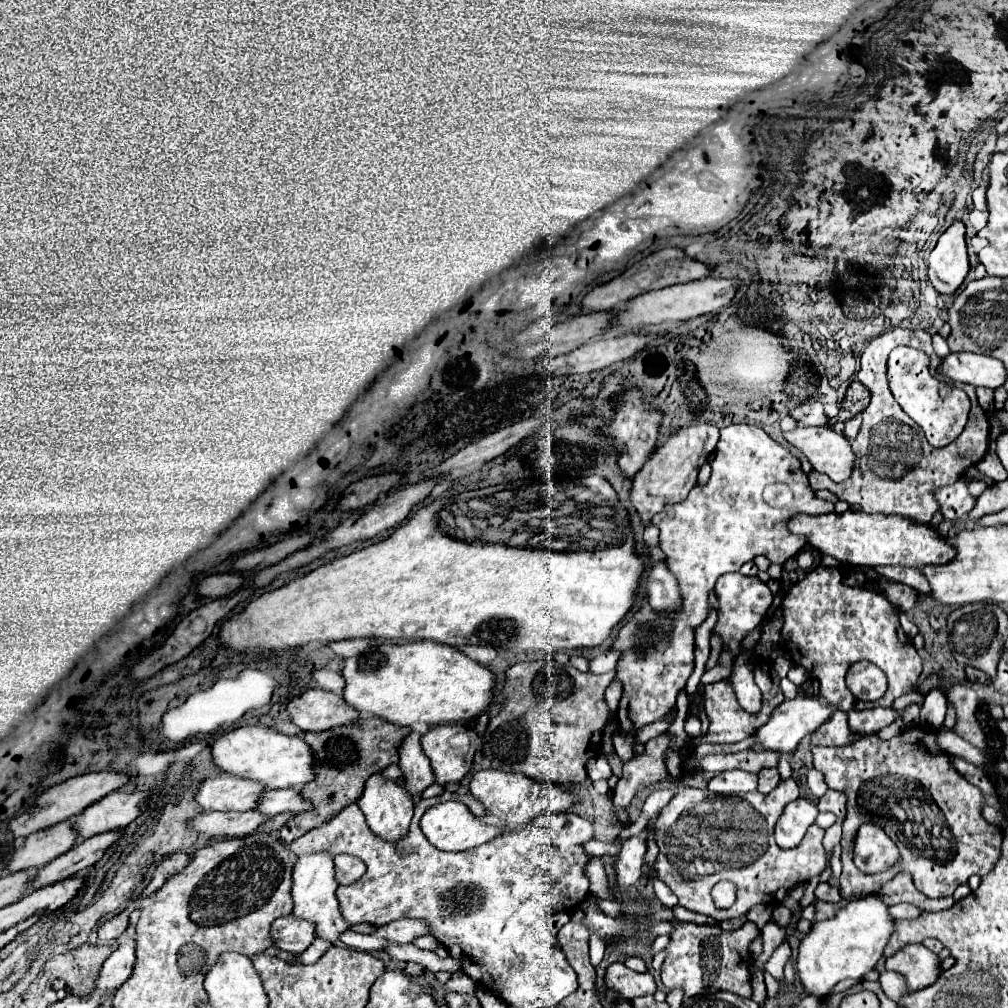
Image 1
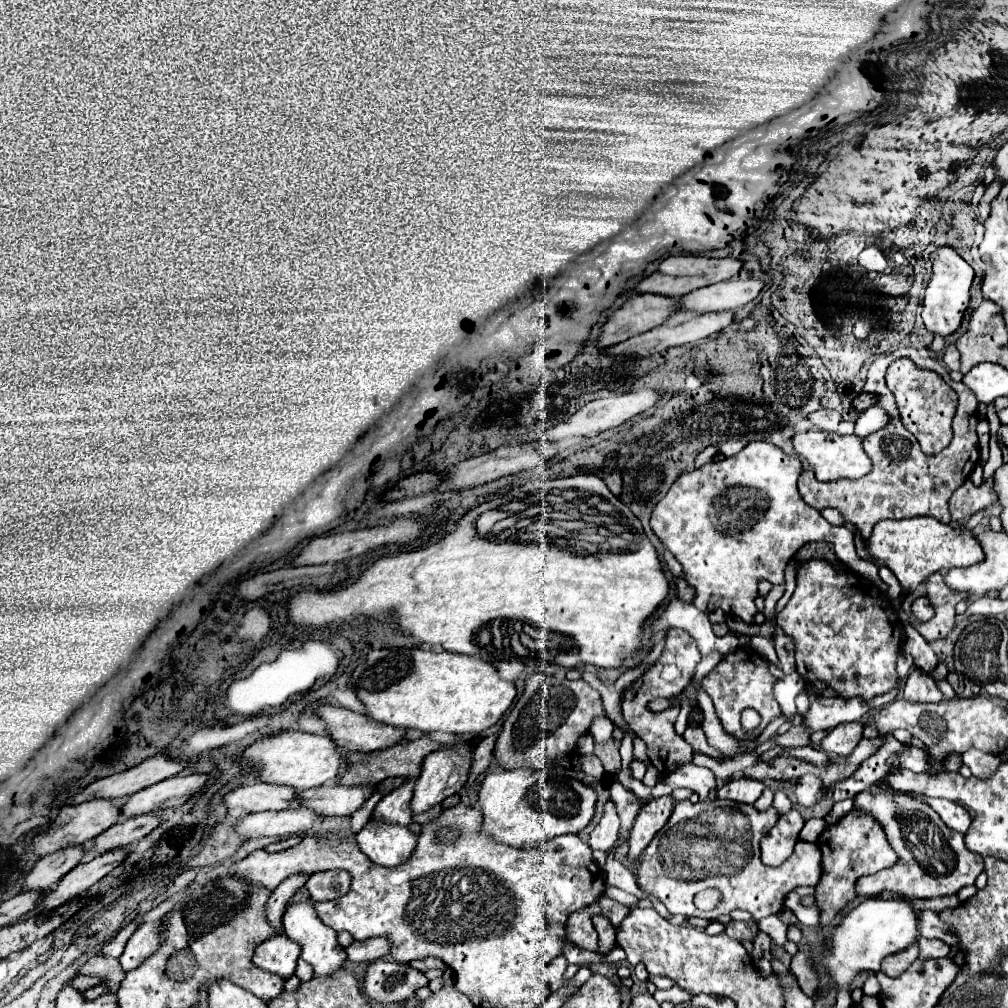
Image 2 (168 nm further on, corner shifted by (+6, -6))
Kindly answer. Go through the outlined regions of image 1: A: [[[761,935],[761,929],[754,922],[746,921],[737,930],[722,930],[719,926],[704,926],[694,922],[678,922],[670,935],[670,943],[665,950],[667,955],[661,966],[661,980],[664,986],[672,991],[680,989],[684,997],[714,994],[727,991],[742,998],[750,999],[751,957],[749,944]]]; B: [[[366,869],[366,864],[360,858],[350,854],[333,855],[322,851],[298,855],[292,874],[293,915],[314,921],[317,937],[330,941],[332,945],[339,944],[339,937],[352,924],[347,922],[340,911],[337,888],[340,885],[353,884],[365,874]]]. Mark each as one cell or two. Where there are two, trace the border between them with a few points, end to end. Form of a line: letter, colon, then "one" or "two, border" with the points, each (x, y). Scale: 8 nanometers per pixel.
A: one
B: two, border (334, 855), (333, 862), (336, 879), (341, 884)

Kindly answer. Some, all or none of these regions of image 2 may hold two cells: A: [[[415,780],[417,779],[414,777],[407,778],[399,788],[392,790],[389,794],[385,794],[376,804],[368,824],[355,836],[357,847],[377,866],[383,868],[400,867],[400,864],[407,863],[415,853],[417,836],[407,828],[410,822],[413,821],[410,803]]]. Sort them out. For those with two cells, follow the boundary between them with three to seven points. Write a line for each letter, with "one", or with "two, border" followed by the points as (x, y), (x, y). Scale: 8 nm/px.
A: two, border (371, 819), (375, 818), (385, 823), (396, 823), (406, 827)

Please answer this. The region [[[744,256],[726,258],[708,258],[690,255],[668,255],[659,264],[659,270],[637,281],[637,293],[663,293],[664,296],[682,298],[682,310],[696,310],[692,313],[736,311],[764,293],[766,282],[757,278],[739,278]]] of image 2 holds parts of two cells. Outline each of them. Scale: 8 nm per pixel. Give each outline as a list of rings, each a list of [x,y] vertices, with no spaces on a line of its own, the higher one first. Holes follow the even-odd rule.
[[[695,253],[681,256],[668,255],[659,264],[657,272],[638,279],[636,292],[663,293],[664,296],[683,298],[689,292],[695,292],[698,288],[738,278],[745,265],[743,257],[708,258],[697,256]]]
[[[735,278],[712,284],[689,292],[682,298],[682,310],[696,310],[692,313],[736,311],[764,293],[766,282],[757,278]]]

